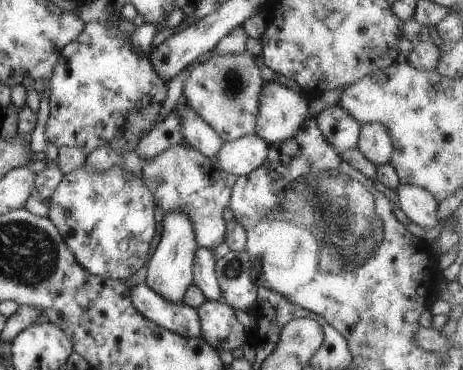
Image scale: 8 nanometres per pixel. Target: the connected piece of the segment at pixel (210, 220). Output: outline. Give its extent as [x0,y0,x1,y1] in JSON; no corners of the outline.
[83,143,230,249]

